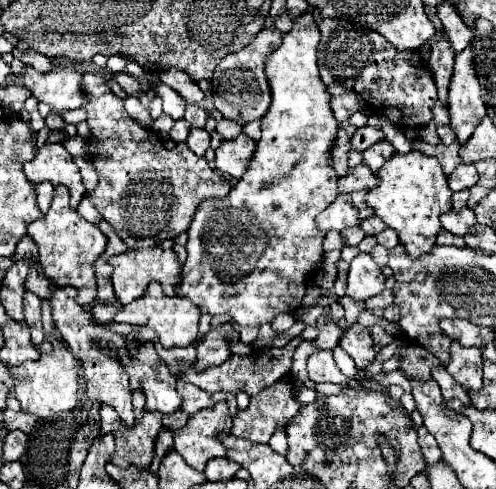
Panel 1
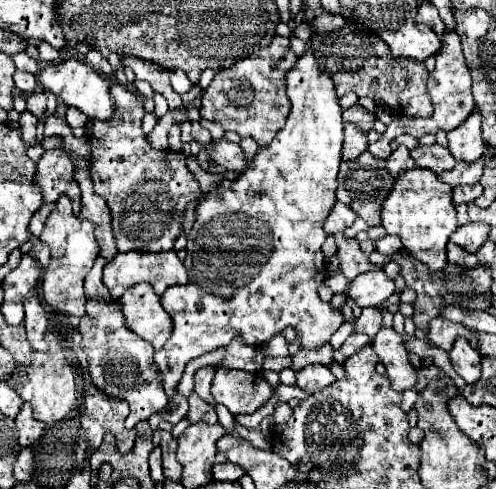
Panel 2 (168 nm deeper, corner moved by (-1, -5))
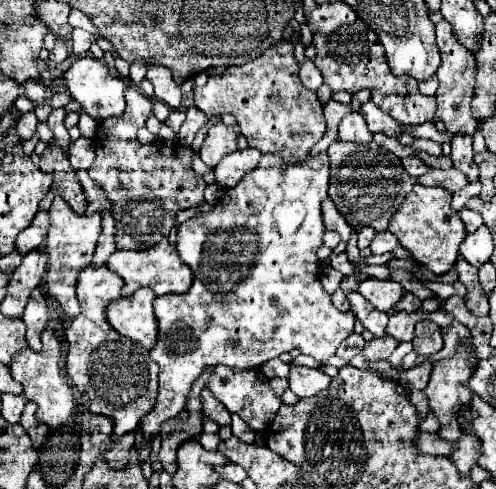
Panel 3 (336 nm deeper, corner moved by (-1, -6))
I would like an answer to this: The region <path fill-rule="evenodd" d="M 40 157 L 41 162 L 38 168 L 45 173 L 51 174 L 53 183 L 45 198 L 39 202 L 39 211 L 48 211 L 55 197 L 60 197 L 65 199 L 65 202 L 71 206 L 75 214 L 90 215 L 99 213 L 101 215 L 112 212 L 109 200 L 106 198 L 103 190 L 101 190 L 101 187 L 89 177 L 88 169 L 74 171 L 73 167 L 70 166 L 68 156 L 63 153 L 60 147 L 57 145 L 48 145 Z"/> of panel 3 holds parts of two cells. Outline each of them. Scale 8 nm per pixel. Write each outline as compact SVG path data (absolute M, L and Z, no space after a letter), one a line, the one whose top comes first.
M48 145L40 157L38 168L51 174L53 183L45 198L39 202L39 211L48 211L55 197L60 197L65 199L75 214L84 215L87 199L68 156L57 145Z
M88 169L77 170L75 175L81 183L83 193L87 199L87 209L84 215L111 213L112 207L109 200L106 198L103 190L101 190L101 187L89 177Z

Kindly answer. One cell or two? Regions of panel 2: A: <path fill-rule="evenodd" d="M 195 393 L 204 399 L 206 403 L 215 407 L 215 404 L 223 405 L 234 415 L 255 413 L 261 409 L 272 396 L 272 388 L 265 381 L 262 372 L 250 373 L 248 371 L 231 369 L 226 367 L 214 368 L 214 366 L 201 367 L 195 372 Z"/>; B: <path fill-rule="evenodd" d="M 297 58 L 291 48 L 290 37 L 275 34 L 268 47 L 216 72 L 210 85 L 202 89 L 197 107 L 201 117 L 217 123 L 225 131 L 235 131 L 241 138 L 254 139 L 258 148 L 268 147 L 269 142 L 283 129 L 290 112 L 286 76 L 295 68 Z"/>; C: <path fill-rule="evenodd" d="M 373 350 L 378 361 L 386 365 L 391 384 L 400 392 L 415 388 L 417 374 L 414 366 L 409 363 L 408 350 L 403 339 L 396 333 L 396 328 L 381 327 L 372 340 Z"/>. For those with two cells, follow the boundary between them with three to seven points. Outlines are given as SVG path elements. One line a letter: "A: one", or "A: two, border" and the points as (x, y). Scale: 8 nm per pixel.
A: two, border (216, 368), (209, 389), (216, 403)
B: one
C: one

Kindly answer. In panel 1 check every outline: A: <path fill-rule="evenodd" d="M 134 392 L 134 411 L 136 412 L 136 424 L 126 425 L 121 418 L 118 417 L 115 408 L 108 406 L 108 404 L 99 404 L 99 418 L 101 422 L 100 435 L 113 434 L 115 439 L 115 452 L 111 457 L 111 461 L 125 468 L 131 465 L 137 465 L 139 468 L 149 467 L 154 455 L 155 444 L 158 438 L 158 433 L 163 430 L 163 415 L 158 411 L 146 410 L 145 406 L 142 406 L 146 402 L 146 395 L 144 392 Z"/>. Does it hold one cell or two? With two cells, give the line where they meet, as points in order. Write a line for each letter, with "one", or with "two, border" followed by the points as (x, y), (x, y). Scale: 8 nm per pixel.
A: one

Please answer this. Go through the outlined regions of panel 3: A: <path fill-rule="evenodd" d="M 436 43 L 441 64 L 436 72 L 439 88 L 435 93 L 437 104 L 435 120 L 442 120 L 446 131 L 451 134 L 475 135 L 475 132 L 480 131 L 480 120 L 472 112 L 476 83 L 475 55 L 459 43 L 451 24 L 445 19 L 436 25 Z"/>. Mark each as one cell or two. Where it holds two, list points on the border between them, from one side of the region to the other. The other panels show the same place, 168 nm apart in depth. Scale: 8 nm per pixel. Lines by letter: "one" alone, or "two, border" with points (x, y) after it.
A: one

